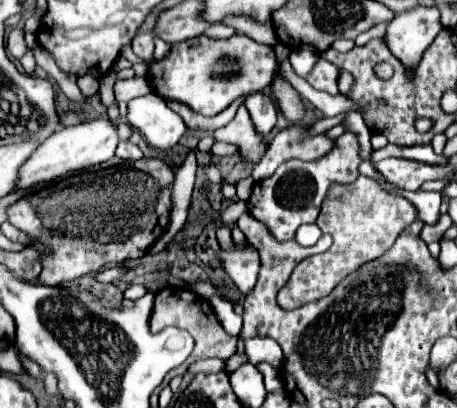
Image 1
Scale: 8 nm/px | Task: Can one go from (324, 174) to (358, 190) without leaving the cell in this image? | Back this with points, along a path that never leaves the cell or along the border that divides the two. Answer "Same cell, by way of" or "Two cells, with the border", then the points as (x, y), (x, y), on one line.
Two cells, with the border (316, 223), (322, 202), (330, 186), (333, 183), (349, 184), (349, 181), (356, 180), (359, 175)

